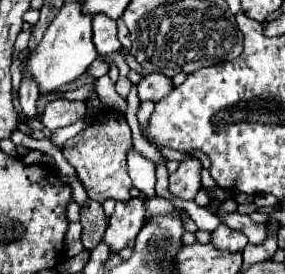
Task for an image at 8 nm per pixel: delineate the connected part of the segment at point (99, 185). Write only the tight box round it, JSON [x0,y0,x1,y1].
[63,110,133,202]

